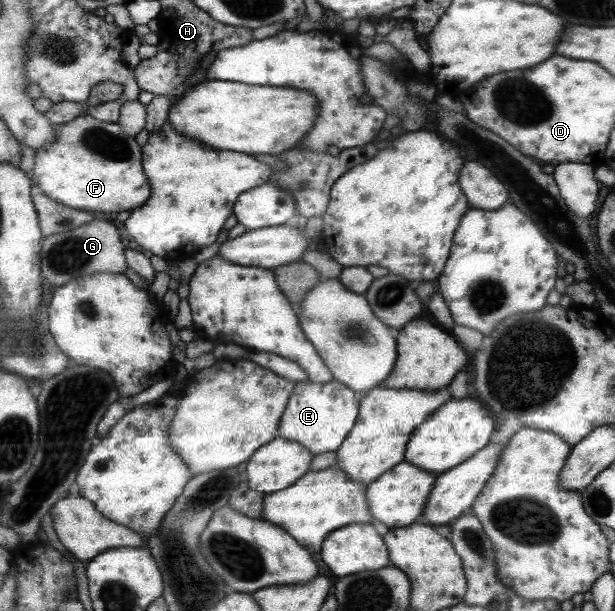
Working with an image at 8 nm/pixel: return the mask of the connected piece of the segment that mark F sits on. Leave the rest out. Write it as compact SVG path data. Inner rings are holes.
M86 114L66 124L56 124L56 141L48 143L37 152L36 167L30 172L43 188L47 196L61 201L62 205L86 212L133 212L152 199L153 186L146 178L144 168L144 148L132 138L118 123L102 122Z

